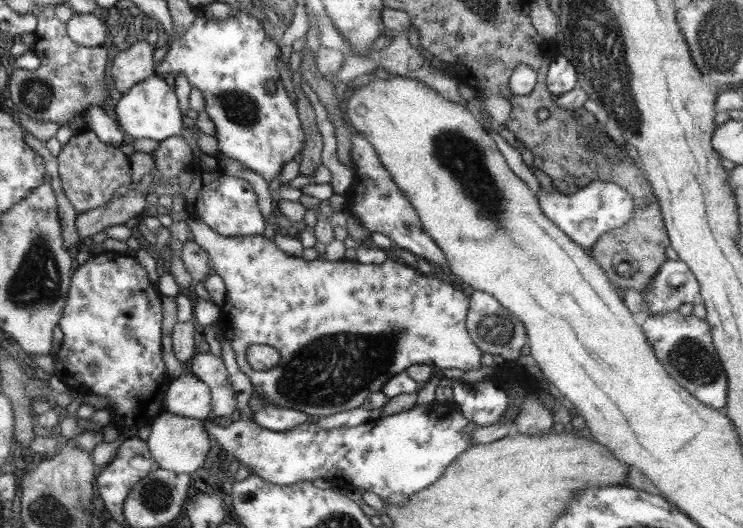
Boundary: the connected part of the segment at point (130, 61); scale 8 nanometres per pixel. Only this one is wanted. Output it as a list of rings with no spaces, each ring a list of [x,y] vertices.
[[[140,40],[120,52],[111,62],[111,80],[115,90],[123,94],[131,86],[154,75],[152,54],[155,48]]]

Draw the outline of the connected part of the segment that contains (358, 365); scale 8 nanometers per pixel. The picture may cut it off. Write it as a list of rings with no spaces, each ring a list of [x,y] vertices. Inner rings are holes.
[[[186,220],[186,225],[189,226],[189,232],[193,234],[193,242],[196,242],[209,255],[212,264],[212,274],[219,276],[224,282],[219,300],[219,312],[217,316],[218,329],[222,331],[222,337],[231,345],[234,352],[234,361],[236,367],[249,377],[252,390],[260,397],[260,402],[276,404],[281,408],[291,408],[303,412],[311,420],[315,416],[323,417],[330,416],[337,412],[347,412],[351,408],[355,408],[362,404],[363,400],[372,392],[381,390],[382,384],[386,378],[404,371],[412,364],[424,364],[435,368],[459,368],[463,372],[468,370],[479,369],[479,358],[481,351],[475,343],[469,338],[466,329],[466,312],[468,309],[468,298],[463,295],[463,292],[457,288],[453,288],[445,282],[443,276],[436,271],[424,275],[418,272],[415,268],[408,265],[399,265],[391,259],[385,259],[381,264],[361,264],[356,260],[330,261],[316,259],[306,261],[301,257],[292,257],[281,252],[275,245],[273,240],[269,240],[261,235],[253,236],[234,236],[224,237],[217,234],[212,228],[209,228],[205,223],[199,220]],[[250,344],[264,344],[274,348],[279,354],[277,364],[269,370],[263,372],[255,372],[249,368],[245,362],[245,349]]]

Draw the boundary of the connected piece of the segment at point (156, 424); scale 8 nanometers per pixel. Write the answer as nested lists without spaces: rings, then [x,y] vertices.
[[[164,412],[155,417],[150,426],[151,430],[145,442],[151,459],[157,462],[158,468],[190,476],[191,472],[203,466],[212,445],[203,430],[201,420]]]

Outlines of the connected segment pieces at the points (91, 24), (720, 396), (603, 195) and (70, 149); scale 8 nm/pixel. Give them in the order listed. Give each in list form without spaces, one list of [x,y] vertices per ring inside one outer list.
[[[92,14],[72,15],[64,20],[64,32],[79,46],[94,47],[105,42],[105,23]]]
[[[677,310],[649,314],[640,325],[649,348],[665,372],[685,392],[701,404],[718,410],[726,403],[726,378],[718,354],[712,345],[710,326],[694,315],[682,316]]]
[[[593,181],[569,195],[540,190],[536,197],[539,209],[545,218],[559,227],[563,234],[585,251],[591,248],[605,232],[623,226],[629,221],[630,212],[633,211],[633,199],[626,190],[618,187],[617,184],[601,181]]]
[[[86,128],[75,132],[67,143],[62,144],[56,158],[63,194],[77,215],[105,206],[114,197],[119,186],[128,187],[131,183],[127,157],[116,146],[103,144],[91,130]]]

